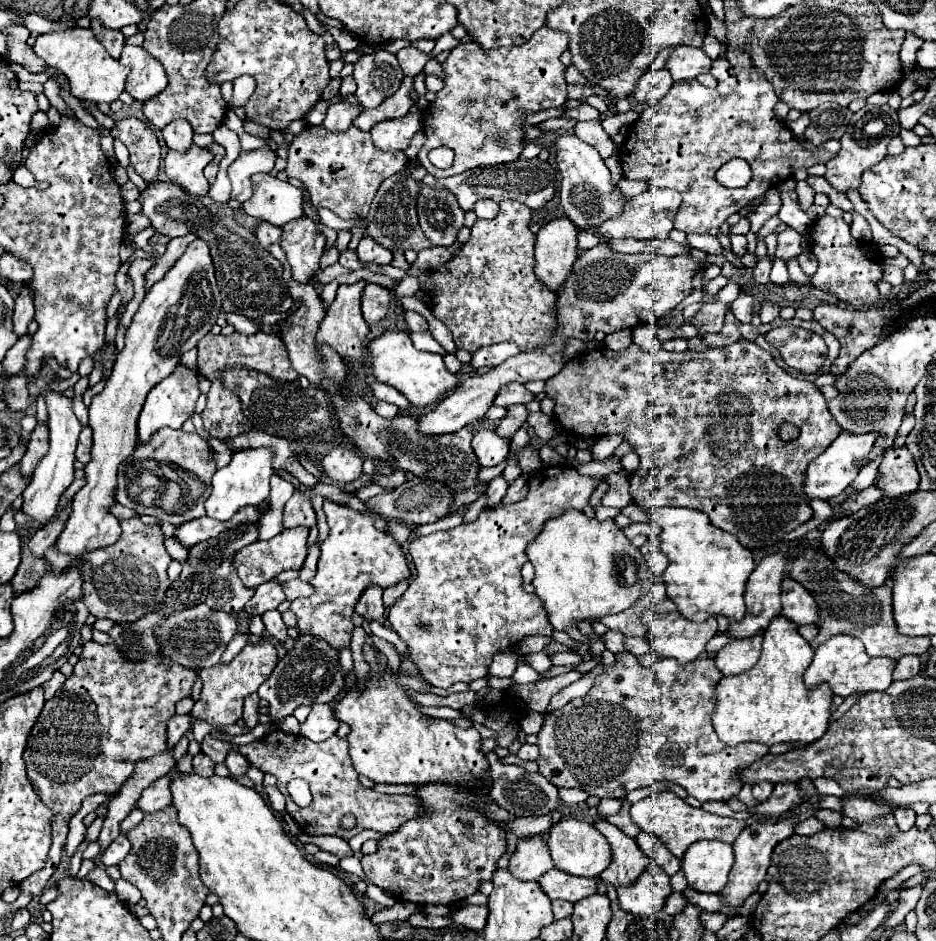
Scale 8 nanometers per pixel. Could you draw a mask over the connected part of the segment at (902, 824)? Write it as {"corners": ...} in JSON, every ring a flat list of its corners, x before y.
{"corners":[[895,808,893,814,895,814,895,820,897,820,897,828,899,828,901,832,905,832,905,830,909,830,909,828,915,826,915,812,913,812,913,810]]}

